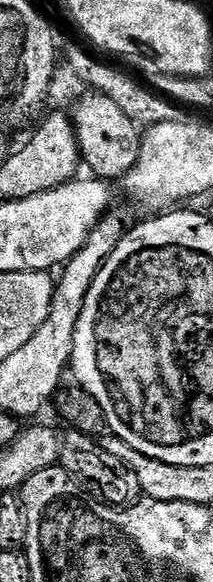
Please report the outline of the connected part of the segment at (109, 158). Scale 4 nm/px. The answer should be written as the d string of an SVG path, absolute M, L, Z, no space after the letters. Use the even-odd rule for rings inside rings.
M89 90L88 95L84 95L76 103L76 108L70 111L70 118L73 127L76 128L76 140L80 146L80 157L85 168L89 167L91 174L98 180L116 181L123 180L124 174L127 173L132 166L135 165L140 152L140 140L142 138L142 131L138 124L131 120L130 117L122 113L122 109L118 107L103 93Z

